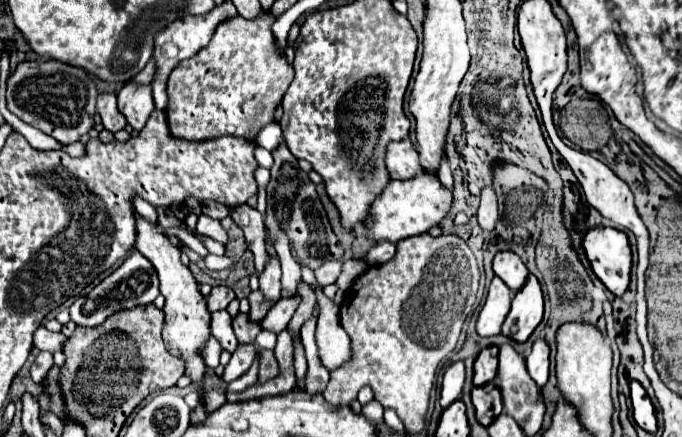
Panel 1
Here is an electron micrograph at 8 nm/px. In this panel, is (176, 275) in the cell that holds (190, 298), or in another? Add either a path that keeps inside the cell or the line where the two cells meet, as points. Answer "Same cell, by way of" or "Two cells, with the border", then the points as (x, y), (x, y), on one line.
Same cell, by way of (181, 287)

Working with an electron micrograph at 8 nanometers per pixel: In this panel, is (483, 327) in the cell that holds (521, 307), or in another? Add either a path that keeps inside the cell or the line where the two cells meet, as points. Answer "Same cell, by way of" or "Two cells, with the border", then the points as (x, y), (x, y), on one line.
Two cells, with the border (501, 333), (504, 320), (506, 319), (508, 312), (510, 311), (513, 302), (513, 297), (515, 297), (515, 293)

